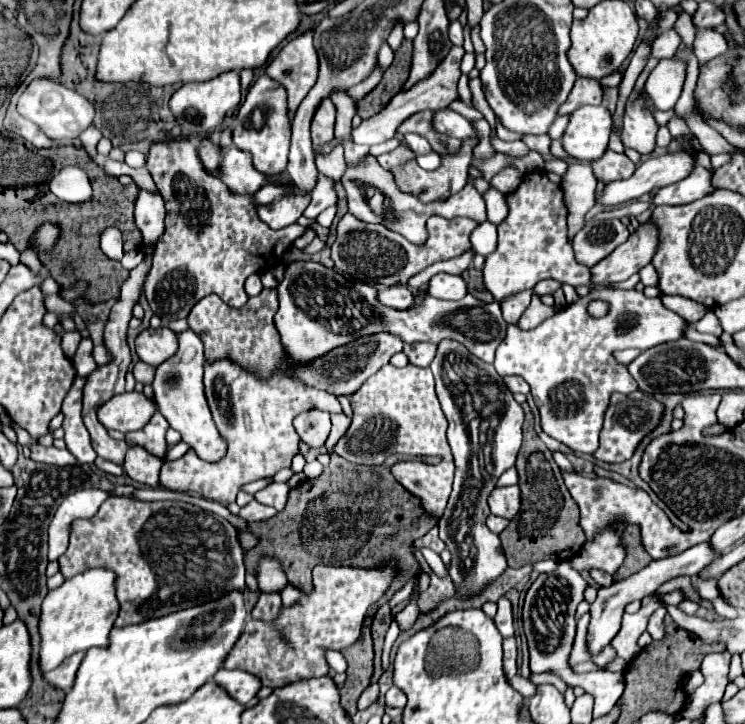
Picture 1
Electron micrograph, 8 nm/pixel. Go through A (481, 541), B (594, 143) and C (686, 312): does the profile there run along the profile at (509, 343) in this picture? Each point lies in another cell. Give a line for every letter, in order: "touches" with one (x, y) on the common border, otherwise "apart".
A: touches (496, 371)
B: apart
C: touches (673, 311)

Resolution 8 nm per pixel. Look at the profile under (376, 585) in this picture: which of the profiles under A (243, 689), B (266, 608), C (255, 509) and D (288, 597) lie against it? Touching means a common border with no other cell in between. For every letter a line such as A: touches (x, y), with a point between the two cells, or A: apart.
A: touches (245, 671)
B: touches (267, 620)
C: apart
D: touches (293, 603)

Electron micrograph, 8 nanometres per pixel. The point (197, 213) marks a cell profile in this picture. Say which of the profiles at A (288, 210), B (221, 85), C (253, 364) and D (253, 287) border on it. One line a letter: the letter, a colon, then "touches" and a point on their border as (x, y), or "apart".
A: touches (266, 223)
B: touches (193, 132)
C: touches (221, 299)
D: touches (245, 281)

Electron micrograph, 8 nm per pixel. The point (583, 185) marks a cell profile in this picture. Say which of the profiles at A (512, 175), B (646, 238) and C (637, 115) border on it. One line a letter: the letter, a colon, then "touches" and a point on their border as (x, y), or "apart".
A: apart
B: apart
C: apart

